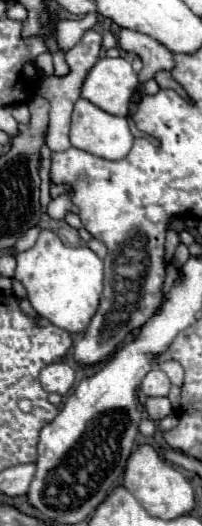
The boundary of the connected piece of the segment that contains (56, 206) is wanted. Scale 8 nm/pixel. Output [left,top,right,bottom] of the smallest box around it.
[47,188,73,220]

